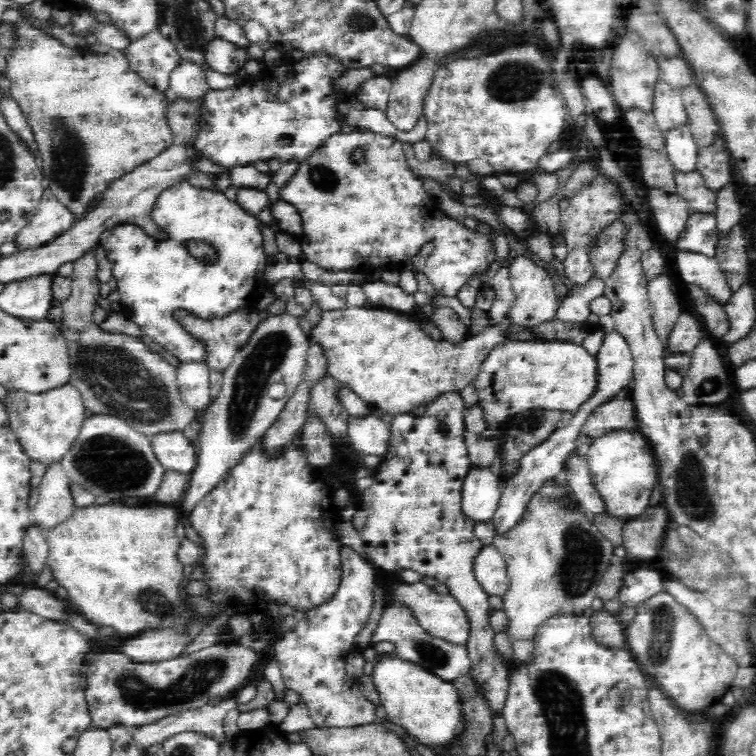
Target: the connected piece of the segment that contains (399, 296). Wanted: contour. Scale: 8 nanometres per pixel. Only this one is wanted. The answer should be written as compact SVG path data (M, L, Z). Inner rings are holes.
M369 278L361 287L371 308L388 309L405 316L408 316L409 312L418 310L414 294L406 293L398 284L393 285Z

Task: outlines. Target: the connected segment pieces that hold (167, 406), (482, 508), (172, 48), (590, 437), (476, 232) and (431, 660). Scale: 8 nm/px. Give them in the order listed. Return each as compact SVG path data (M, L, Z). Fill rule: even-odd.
M92 320L74 328L65 321L55 323L66 341L70 361L69 383L81 392L85 407L94 415L116 416L133 430L149 437L184 431L197 412L181 399L178 392L177 367L150 351L140 339L121 332L106 332Z
M473 467L464 480L462 506L466 516L475 522L488 522L502 497L502 480L498 472Z
M159 27L150 30L148 34L144 34L138 40L133 40L126 44L122 48L122 53L124 53L126 61L128 61L130 70L138 77L141 77L148 85L154 86L154 88L163 93L169 88L170 72L172 72L181 58L172 39L162 35Z
M630 397L623 400L611 398L598 404L580 428L576 445L593 444L600 436L619 429L637 430L636 412Z
M356 131L350 134L344 132L330 137L317 151L314 151L308 160L299 164L298 170L294 173L294 176L290 179L290 182L279 192L280 198L293 204L298 209L302 219L304 219L303 234L301 235L301 250L307 257L306 260L310 262L316 262L322 268L326 270L350 270L356 272L356 274L364 274L370 277L373 272L382 272L383 270L401 270L402 262L406 260L412 260L414 256L422 256L422 246L432 242L434 249L429 256L426 256L425 269L422 274L426 275L428 282L437 290L437 294L445 296L449 301L455 301L457 294L460 292L462 286L464 286L471 278L478 277L488 272L490 266L496 262L496 250L494 249L494 238L492 234L496 232L493 225L488 224L482 220L478 220L476 228L471 230L466 227L464 223L456 218L451 218L444 213L440 206L431 203L430 196L426 193L424 187L422 187L422 179L414 174L413 169L407 163L402 143L394 137L386 136L385 134L370 131ZM362 151L362 162L355 160L355 152Z
M389 598L385 604L379 625L371 638L370 645L378 642L391 642L394 644L395 653L402 660L417 664L420 668L450 681L458 676L468 675L470 659L466 647L459 647L446 643L444 639L436 638L421 627L419 620L411 606L401 598Z

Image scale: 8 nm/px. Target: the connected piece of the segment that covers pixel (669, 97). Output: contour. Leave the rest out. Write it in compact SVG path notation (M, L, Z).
M660 79L654 91L653 115L660 130L666 134L675 128L687 126L687 112L682 92L671 88Z

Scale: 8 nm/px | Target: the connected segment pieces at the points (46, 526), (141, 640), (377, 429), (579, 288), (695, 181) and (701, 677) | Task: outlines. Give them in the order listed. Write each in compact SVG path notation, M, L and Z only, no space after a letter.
M52 462L47 466L33 509L33 524L43 533L48 534L56 525L62 524L76 509L70 484L61 462Z
M146 631L144 636L134 636L120 648L135 663L159 663L180 657L190 639L182 639L172 632Z
M372 412L368 416L348 420L348 442L364 456L384 457L390 440L389 426L382 420L381 413Z
M595 276L588 280L586 284L569 284L572 291L559 303L559 307L554 312L554 320L563 323L581 323L586 325L587 317L590 314L588 302L592 298L604 295L607 279Z
M675 171L674 178L677 184L677 195L689 202L691 213L716 214L717 193L706 188L704 179L698 171L685 175Z
M665 590L636 607L635 617L625 627L625 637L626 645L634 655L634 659L641 663L641 668L644 668L642 671L657 677L666 692L669 692L681 708L700 708L700 706L714 705L716 700L720 700L730 688L730 682L734 679L739 666L719 646L710 642L708 633L686 605L680 604L677 598Z

